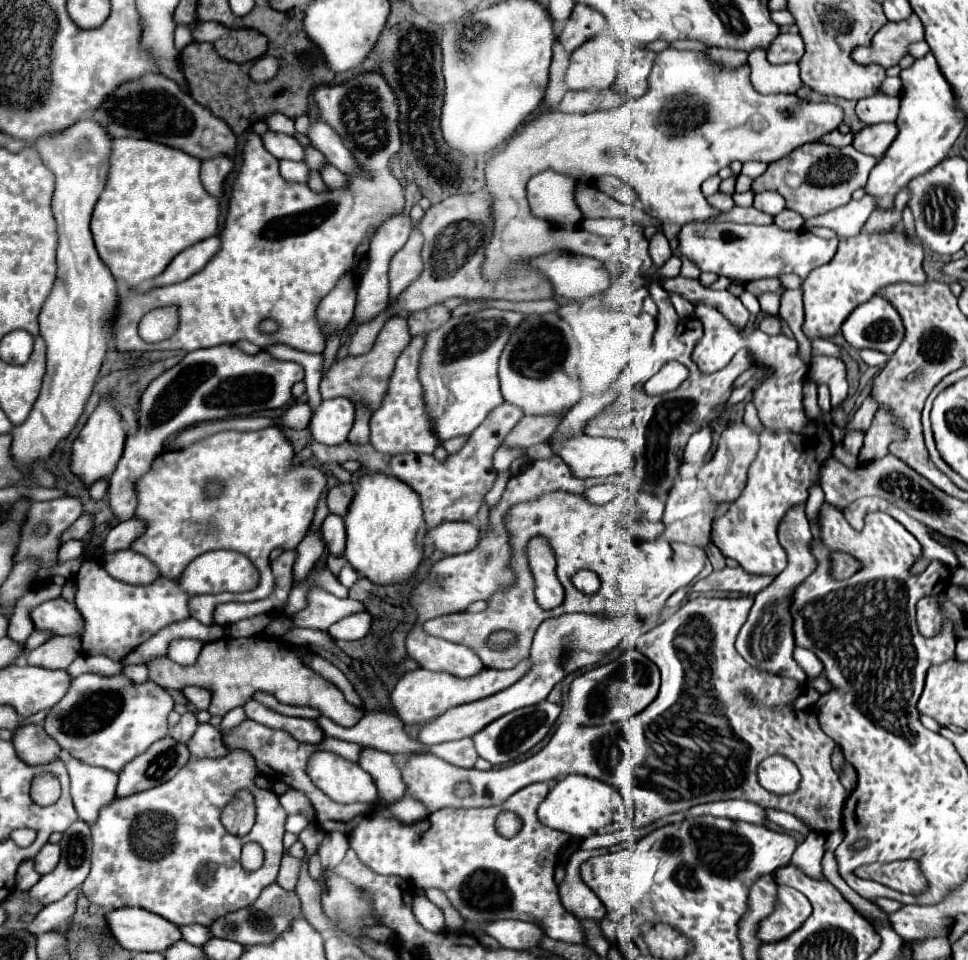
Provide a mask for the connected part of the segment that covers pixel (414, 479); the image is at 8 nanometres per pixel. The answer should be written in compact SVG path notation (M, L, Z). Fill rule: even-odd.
M502 403L496 407L488 419L468 437L466 445L456 453L448 455L444 461L434 459L434 455L394 455L390 459L390 475L408 483L416 491L422 503L424 521L428 527L436 527L444 521L472 521L482 507L484 495L492 489L496 481L496 471L492 469L492 455L502 445L510 429L524 417L516 405Z

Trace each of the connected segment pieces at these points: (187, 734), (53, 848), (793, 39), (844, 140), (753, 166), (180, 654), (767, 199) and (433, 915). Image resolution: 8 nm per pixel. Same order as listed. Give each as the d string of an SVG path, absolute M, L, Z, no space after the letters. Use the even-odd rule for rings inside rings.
M188 711L188 713L184 713L184 715L182 715L180 723L178 723L178 725L172 729L170 737L172 737L172 739L176 739L178 743L184 743L184 745L186 745L186 743L190 741L190 737L194 735L196 727L198 727L196 715L194 715L192 711Z
M46 843L46 845L40 849L40 853L36 855L36 859L34 859L34 869L36 869L40 875L50 873L50 871L56 867L58 859L60 859L60 847L58 847L58 845L52 845L52 843Z
M780 33L767 52L767 59L772 65L798 63L804 55L804 45L800 34Z
M836 129L836 131L828 133L828 135L824 135L820 141L822 141L822 143L828 143L828 145L832 145L832 147L846 147L846 145L852 143L854 135L856 135L854 131L850 131L850 133L840 133L840 131Z
M752 161L752 163L744 163L744 167L742 167L742 173L744 175L748 175L750 179L756 179L756 177L760 177L764 171L766 171L766 163L756 163L756 161Z
M174 639L168 647L168 657L180 665L192 665L200 655L202 641L198 639Z
M764 191L764 193L756 193L754 195L754 207L758 211L770 213L770 215L778 215L780 211L786 209L786 203L784 203L782 195L778 195L776 191Z
M422 889L416 893L416 897L412 901L412 909L414 909L414 915L416 915L418 923L424 929L428 929L432 933L444 931L444 915L442 915L442 911L432 901L428 901L424 897L424 891Z

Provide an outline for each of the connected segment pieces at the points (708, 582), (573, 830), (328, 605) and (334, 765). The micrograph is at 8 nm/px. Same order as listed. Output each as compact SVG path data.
M724 567L720 571L712 571L708 577L696 581L690 587L690 591L704 593L704 591L716 589L716 591L736 591L736 593L742 593L742 595L756 595L758 591L768 587L772 583L772 579L774 577L746 573L742 567L736 567L736 569Z
M566 775L558 779L548 797L540 803L538 819L550 829L568 833L574 839L586 839L610 823L622 823L626 819L626 807L620 791L616 791L612 785L584 775Z
M310 587L306 599L308 599L308 605L292 617L296 627L310 627L310 629L326 631L338 619L364 609L354 599L352 601L340 601L338 597L324 591L322 587Z
M316 751L308 763L308 775L336 803L372 803L380 805L378 789L372 777L352 761L328 751Z

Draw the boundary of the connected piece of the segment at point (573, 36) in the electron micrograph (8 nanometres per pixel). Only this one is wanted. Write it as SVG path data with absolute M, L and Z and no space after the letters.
M576 3L576 7L574 7L570 19L566 21L566 27L560 33L558 41L562 43L565 51L571 54L584 41L588 41L604 31L606 31L604 15L600 15L600 11L594 11L582 3Z

